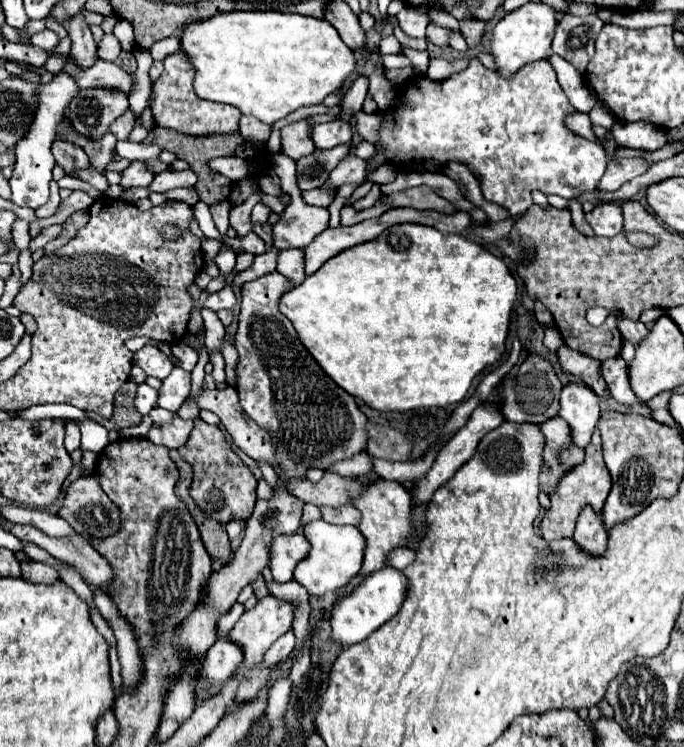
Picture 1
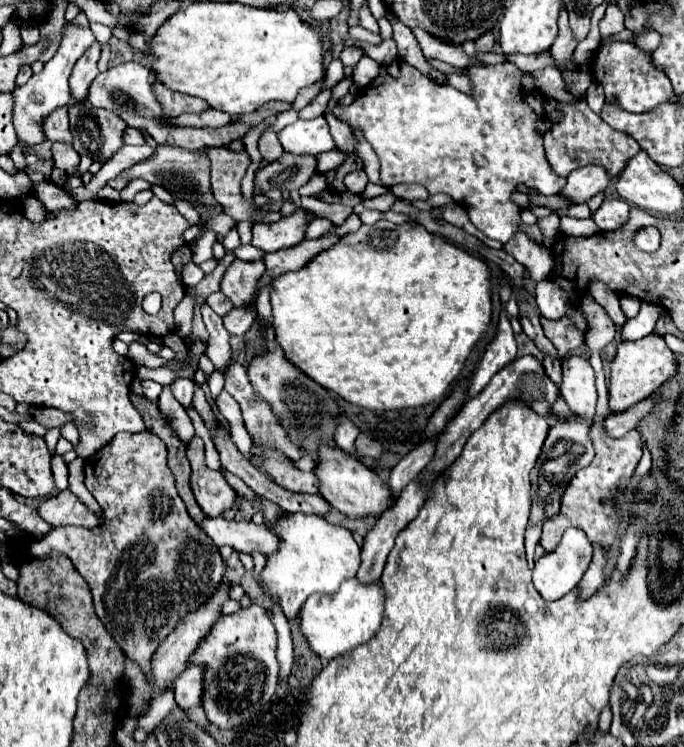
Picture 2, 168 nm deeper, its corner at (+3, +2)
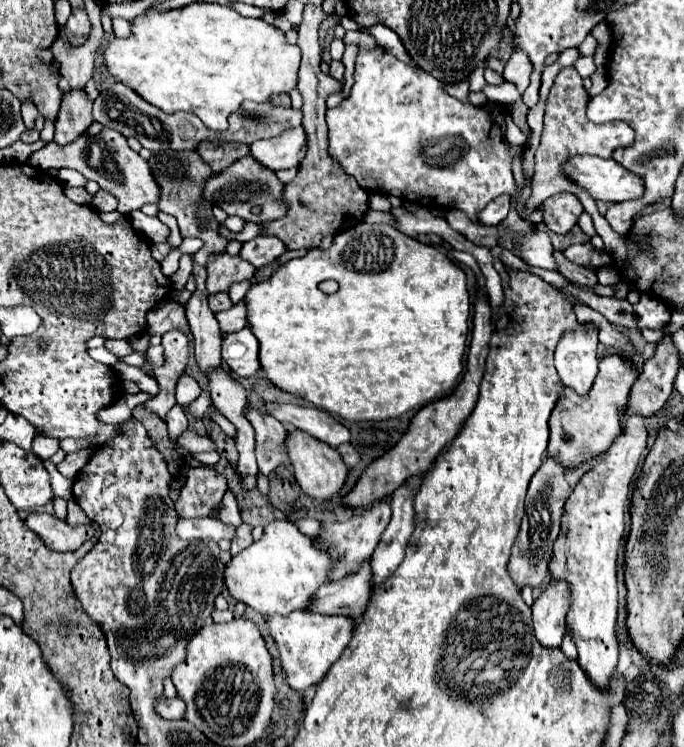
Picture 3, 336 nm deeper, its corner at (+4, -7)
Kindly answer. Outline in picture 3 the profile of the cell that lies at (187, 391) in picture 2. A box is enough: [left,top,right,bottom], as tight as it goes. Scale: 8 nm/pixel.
[167,405,187,439]

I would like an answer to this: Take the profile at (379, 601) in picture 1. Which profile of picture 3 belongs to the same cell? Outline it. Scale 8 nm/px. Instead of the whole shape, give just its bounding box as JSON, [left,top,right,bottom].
[269,609,355,691]

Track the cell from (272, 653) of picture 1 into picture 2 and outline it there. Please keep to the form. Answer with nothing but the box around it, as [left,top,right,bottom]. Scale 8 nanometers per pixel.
[258,514,360,621]

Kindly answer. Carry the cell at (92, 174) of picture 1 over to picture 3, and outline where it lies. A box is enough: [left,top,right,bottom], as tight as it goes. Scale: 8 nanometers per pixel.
[55,89,93,143]

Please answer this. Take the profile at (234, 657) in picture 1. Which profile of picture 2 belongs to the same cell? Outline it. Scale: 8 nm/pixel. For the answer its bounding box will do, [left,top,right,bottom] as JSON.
[172,666,204,710]

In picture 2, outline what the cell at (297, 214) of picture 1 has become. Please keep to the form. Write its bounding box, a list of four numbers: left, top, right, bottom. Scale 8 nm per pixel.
[252,210,306,252]

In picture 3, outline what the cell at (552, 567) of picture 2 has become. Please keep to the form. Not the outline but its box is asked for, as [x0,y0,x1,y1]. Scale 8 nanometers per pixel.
[533,581,571,647]

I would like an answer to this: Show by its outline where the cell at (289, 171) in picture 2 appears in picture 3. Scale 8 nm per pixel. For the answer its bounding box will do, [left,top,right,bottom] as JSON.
[203,155,287,223]

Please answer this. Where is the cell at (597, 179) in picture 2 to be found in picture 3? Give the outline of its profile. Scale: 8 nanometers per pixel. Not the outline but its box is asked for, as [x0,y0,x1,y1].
[543,193,583,233]

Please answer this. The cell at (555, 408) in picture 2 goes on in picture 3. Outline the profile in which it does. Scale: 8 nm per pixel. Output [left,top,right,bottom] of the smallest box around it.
[549,355,639,467]

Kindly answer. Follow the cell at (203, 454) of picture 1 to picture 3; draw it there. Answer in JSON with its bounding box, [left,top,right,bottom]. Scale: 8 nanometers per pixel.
[175,467,227,519]

